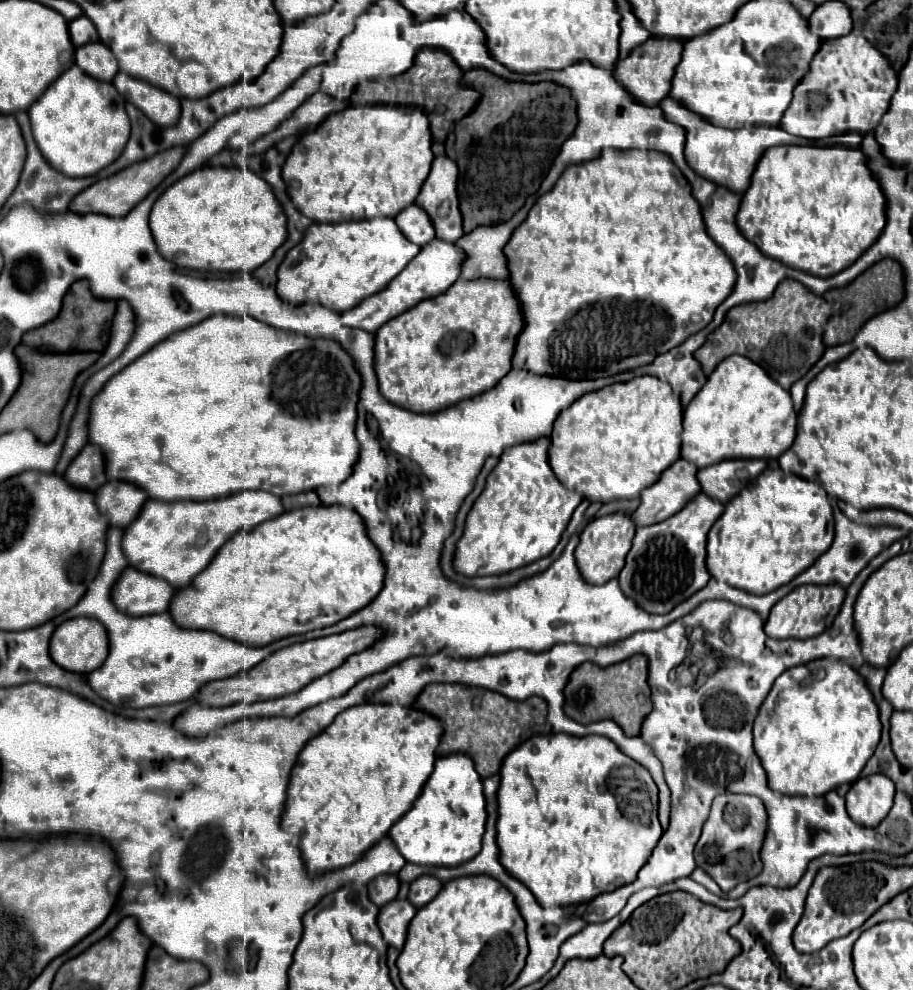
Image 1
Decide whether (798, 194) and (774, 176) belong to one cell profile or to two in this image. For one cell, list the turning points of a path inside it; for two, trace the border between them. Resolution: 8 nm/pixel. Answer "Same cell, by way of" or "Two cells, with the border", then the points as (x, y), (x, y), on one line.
Same cell, by way of (787, 183)

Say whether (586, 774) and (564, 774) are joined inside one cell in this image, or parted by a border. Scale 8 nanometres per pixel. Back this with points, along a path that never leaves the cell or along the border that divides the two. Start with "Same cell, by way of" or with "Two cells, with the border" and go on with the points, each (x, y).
Same cell, by way of (575, 769)

